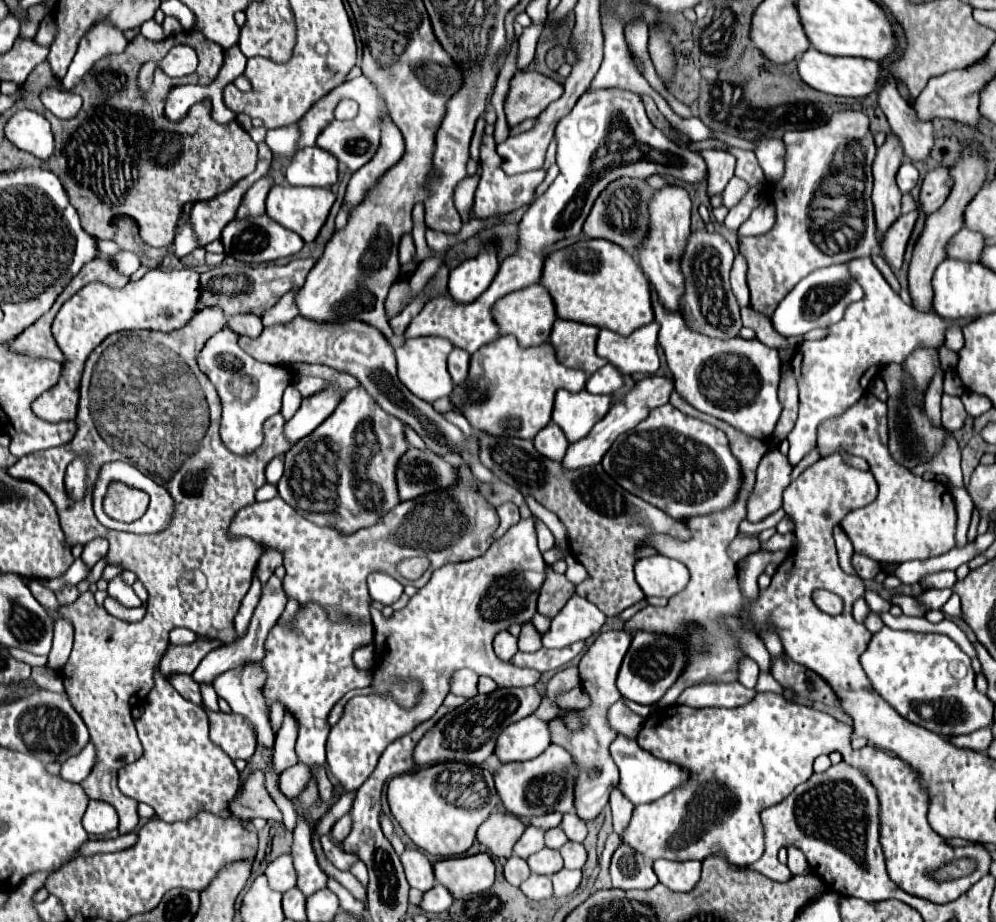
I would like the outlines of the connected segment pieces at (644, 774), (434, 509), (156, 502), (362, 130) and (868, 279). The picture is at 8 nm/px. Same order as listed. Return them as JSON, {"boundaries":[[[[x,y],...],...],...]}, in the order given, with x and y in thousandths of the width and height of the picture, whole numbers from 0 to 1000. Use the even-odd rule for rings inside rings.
{"boundaries":[[[[619,796],[619,800],[613,807],[613,820],[623,837],[623,846],[621,846],[621,857],[626,859],[626,863],[636,870],[636,872],[648,872],[648,870],[658,870],[658,866],[668,863],[672,857],[688,850],[688,846],[692,844],[692,839],[668,824],[662,824],[654,818],[650,818],[646,811],[642,811],[642,807],[626,796]]],[[[463,505],[461,508],[461,518],[463,523],[459,527],[453,529],[453,538],[449,534],[437,534],[437,536],[427,536],[421,538],[417,542],[409,542],[409,544],[401,544],[397,549],[397,553],[391,553],[389,557],[385,557],[385,562],[381,562],[381,566],[377,566],[377,570],[368,570],[358,575],[356,579],[340,579],[340,575],[332,575],[332,573],[322,573],[314,566],[310,566],[308,562],[304,562],[302,557],[298,557],[290,547],[286,547],[280,538],[268,544],[256,544],[254,549],[244,551],[236,564],[232,566],[230,577],[234,581],[248,581],[254,584],[256,588],[260,586],[262,590],[274,592],[278,597],[284,599],[286,603],[286,616],[288,616],[288,625],[284,627],[284,638],[288,642],[290,649],[296,649],[300,655],[306,653],[320,653],[330,662],[330,668],[334,672],[338,672],[344,666],[350,666],[354,670],[358,670],[360,675],[368,675],[370,670],[370,655],[368,655],[368,625],[377,618],[385,618],[392,623],[405,633],[413,633],[417,638],[425,638],[435,618],[443,616],[445,612],[451,610],[469,610],[473,605],[481,605],[481,601],[487,601],[489,594],[495,588],[495,577],[501,570],[501,560],[497,555],[497,551],[487,544],[481,538],[479,525],[477,525],[477,516],[471,508]],[[415,603],[429,603],[433,607],[431,618],[421,627],[421,629],[405,629],[399,620],[399,612],[407,605],[415,605]]],[[[138,508],[134,510],[134,518],[142,518],[142,529],[146,529],[146,534],[152,538],[148,557],[144,557],[140,564],[132,567],[117,566],[107,557],[97,557],[97,564],[111,575],[136,577],[136,579],[158,579],[160,575],[166,575],[172,568],[172,562],[176,555],[172,536],[168,534],[166,527],[142,514]]],[[[360,82],[360,85],[354,85],[346,91],[342,91],[340,95],[334,98],[334,102],[344,102],[344,106],[354,106],[358,113],[360,113],[360,124],[358,128],[354,130],[334,130],[318,150],[318,158],[322,163],[328,163],[330,167],[334,167],[340,176],[344,176],[352,187],[360,184],[362,180],[366,180],[372,169],[377,167],[377,163],[381,161],[381,148],[383,148],[383,141],[381,141],[381,132],[383,132],[383,126],[389,124],[389,115],[387,111],[383,108],[379,95],[372,91],[370,85],[366,82]]],[[[872,278],[858,280],[858,282],[850,284],[850,293],[868,315],[868,323],[862,328],[854,328],[848,336],[846,347],[840,349],[838,354],[830,356],[828,367],[806,371],[798,380],[798,386],[794,390],[794,399],[800,408],[800,416],[802,416],[802,453],[798,458],[796,469],[790,475],[794,482],[794,486],[792,486],[794,505],[800,505],[802,499],[820,482],[820,462],[830,453],[842,451],[848,443],[858,438],[868,427],[872,414],[881,408],[881,403],[889,397],[889,393],[903,393],[905,395],[907,388],[911,388],[911,384],[915,384],[915,380],[919,380],[919,375],[947,375],[947,360],[951,354],[955,354],[955,351],[969,354],[971,349],[975,349],[975,345],[957,349],[957,347],[947,347],[941,341],[923,341],[917,332],[909,330],[895,315],[895,310],[889,306],[889,302],[885,299],[885,295],[881,293],[881,289],[874,284]]]]}

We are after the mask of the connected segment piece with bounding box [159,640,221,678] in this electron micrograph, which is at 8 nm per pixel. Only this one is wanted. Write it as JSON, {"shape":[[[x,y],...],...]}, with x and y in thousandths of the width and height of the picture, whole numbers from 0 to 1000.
{"shape":[[[196,694],[194,698],[188,701],[170,701],[168,709],[164,709],[162,718],[160,718],[160,727],[166,735],[170,735],[174,729],[180,731],[194,731],[194,727],[200,722],[200,718],[206,714],[208,707],[216,705],[218,701],[222,701],[220,694]]]}

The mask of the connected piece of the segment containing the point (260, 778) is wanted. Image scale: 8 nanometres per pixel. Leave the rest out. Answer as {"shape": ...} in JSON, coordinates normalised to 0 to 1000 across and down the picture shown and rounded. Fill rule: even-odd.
{"shape":[[[254,837],[248,848],[244,850],[242,859],[238,866],[232,870],[232,881],[234,885],[240,887],[264,887],[264,889],[276,889],[282,892],[282,879],[270,863],[266,855],[266,839],[264,837]]]}

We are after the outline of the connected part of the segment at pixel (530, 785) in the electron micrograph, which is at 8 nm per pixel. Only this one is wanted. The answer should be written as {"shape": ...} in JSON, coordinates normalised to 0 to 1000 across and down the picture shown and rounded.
{"shape":[[[553,807],[543,820],[529,826],[505,829],[497,842],[499,861],[509,881],[521,887],[543,885],[547,881],[575,881],[575,850],[579,844],[579,833],[573,818],[563,809]]]}

